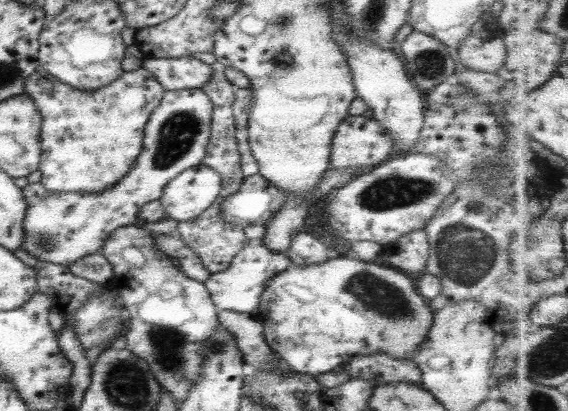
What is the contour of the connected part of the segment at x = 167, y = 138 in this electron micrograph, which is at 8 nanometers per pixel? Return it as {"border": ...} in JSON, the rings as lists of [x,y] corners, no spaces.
{"border":[[[200,88],[166,91],[158,107],[152,111],[144,129],[143,146],[133,168],[112,188],[98,194],[75,192],[50,192],[41,183],[32,183],[22,189],[26,198],[27,210],[23,221],[23,239],[21,249],[34,255],[37,261],[49,261],[60,265],[69,265],[86,255],[96,253],[104,242],[118,229],[137,223],[137,213],[142,205],[149,201],[160,200],[164,188],[179,173],[201,163],[210,139],[213,105],[211,99]]]}

